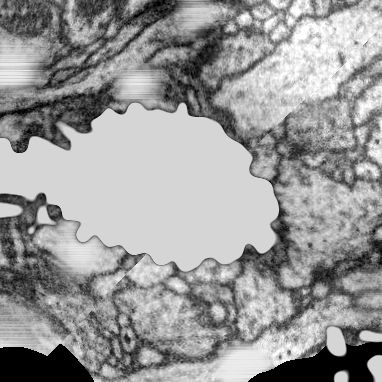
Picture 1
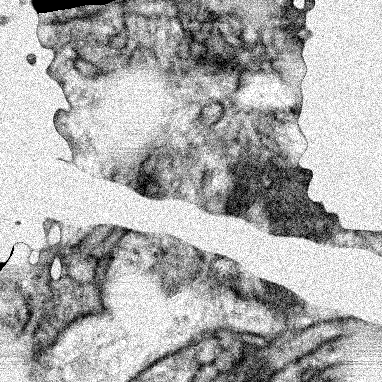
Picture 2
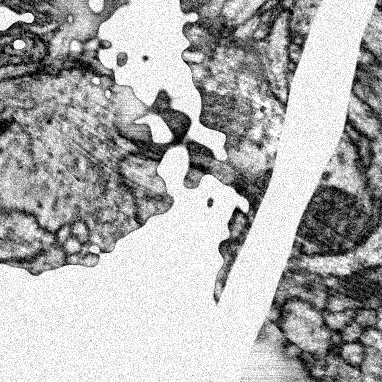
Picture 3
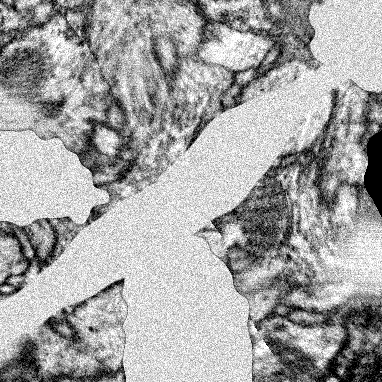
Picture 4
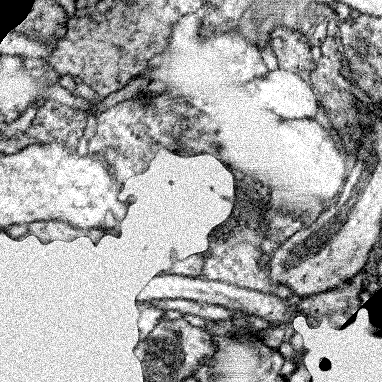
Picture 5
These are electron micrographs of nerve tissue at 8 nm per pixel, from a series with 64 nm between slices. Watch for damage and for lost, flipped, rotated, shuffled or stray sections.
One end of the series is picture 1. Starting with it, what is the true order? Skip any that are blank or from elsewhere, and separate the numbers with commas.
1, 5, 2, 4, 3

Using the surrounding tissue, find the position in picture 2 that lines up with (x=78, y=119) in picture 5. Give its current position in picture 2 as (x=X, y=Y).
(x=89, y=282)

